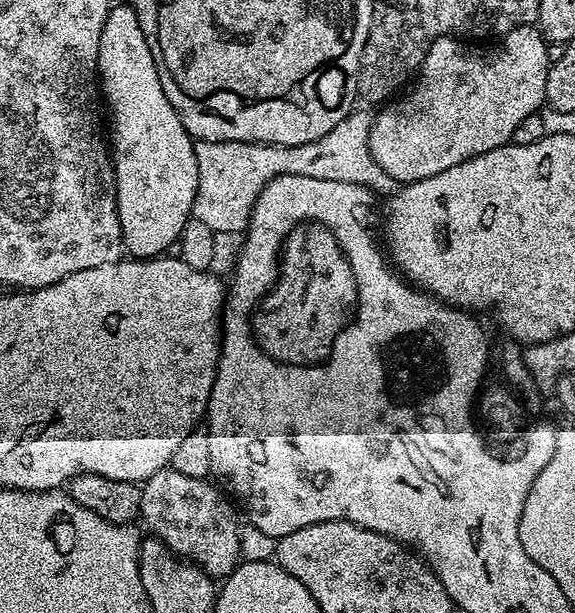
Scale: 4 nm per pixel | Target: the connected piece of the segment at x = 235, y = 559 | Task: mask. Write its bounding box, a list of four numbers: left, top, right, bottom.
[138,467,243,581]

